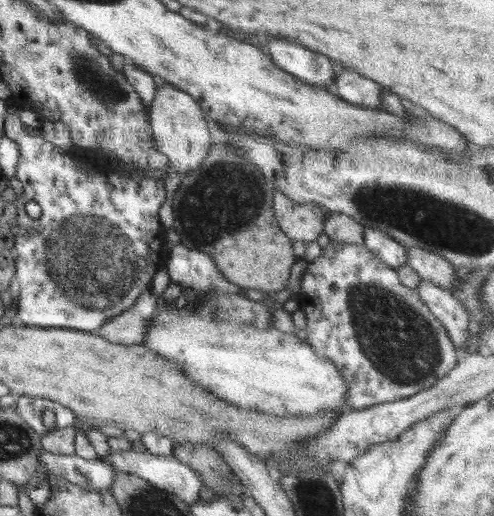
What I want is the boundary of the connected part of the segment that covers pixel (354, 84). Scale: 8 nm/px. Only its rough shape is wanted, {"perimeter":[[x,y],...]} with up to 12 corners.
{"perimeter":[[355,71],[332,85],[341,99],[379,108],[385,87]]}

